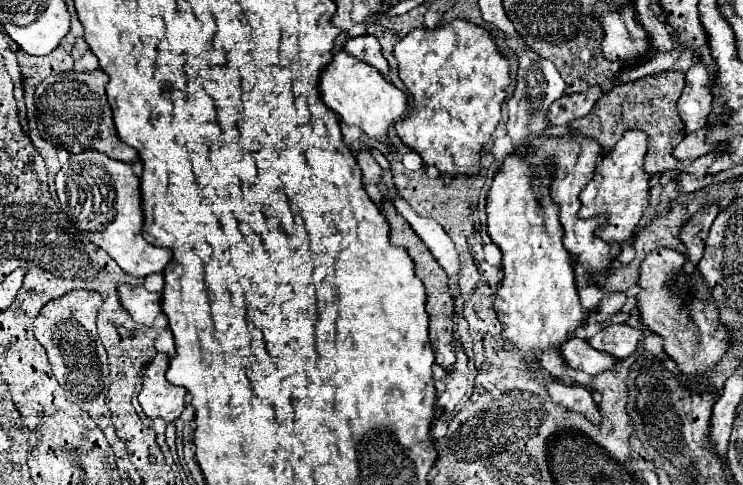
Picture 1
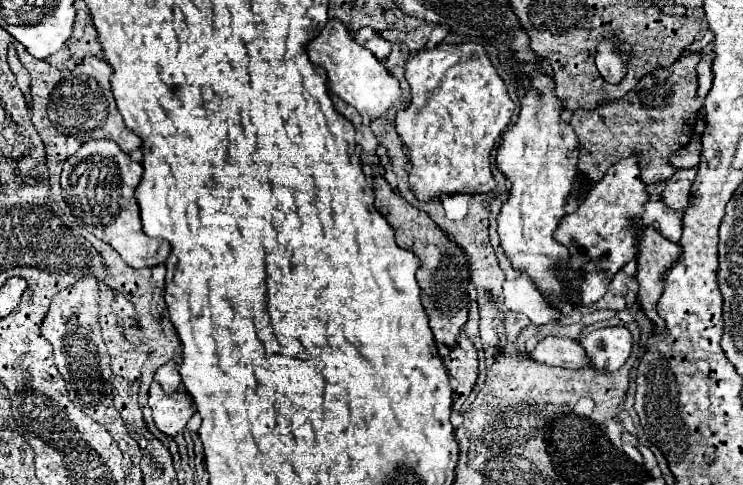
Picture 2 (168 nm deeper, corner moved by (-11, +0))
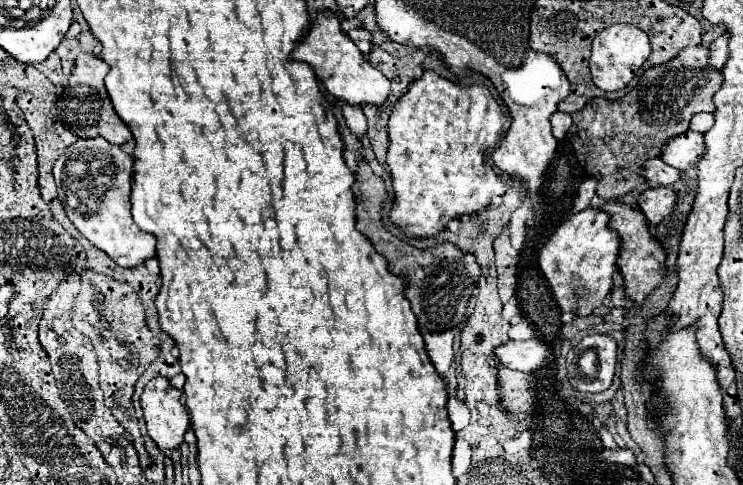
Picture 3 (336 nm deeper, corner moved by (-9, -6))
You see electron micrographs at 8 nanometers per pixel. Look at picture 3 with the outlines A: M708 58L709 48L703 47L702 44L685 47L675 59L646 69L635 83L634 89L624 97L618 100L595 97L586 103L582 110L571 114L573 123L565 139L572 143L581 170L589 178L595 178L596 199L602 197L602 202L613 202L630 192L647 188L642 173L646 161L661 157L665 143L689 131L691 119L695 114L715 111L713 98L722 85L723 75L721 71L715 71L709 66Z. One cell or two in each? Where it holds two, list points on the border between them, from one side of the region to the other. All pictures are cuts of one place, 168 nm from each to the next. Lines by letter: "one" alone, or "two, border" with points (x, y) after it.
A: one

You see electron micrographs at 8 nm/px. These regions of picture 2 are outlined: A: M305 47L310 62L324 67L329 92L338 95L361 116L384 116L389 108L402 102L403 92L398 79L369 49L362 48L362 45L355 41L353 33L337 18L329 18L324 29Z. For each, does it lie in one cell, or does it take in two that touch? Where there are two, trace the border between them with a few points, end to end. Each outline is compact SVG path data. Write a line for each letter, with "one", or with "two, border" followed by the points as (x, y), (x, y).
A: one

